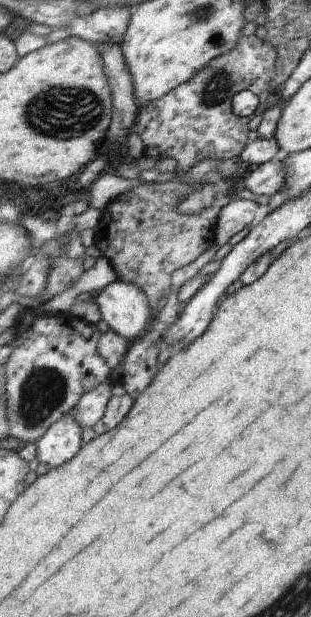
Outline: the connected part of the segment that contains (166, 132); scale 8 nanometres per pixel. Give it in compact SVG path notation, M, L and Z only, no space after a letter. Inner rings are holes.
M246 32L240 38L238 45L228 53L221 55L219 58L216 58L214 61L211 61L198 75L195 75L190 81L175 87L170 93L167 93L166 96L162 96L159 100L151 101L146 108L139 110L139 116L137 122L135 123L135 127L133 132L135 132L143 142L144 145L144 152L142 153L143 156L151 157L156 161L159 161L164 158L172 158L178 162L178 171L182 173L188 173L190 169L194 168L196 164L199 164L201 161L204 160L232 160L234 158L238 158L240 153L244 151L244 148L247 147L248 134L250 133L250 121L252 121L252 117L256 113L266 111L268 107L268 97L272 93L271 83L277 74L277 65L278 65L278 53L274 47L272 47L268 42L265 42L263 39L259 39L251 32ZM242 89L248 89L252 91L260 101L259 110L250 116L240 117L238 115L234 115L234 111L232 111L232 97L236 95L236 93L240 93Z

